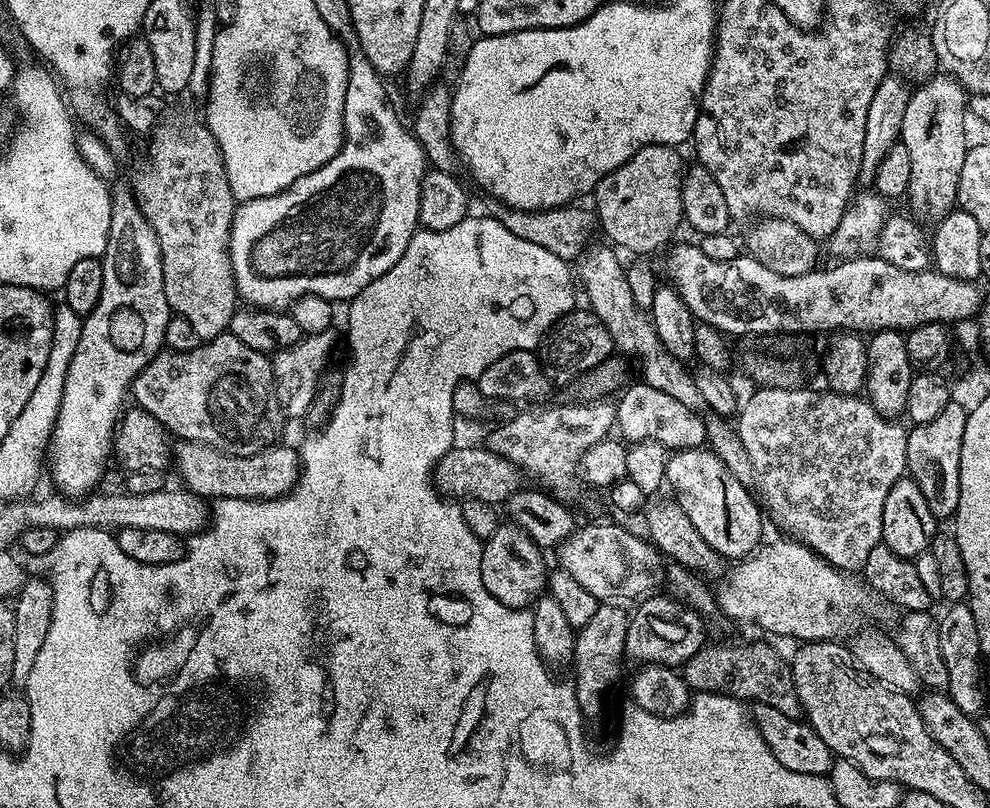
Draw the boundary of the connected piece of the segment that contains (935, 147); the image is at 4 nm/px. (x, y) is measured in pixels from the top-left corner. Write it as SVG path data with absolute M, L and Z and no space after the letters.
M947 74L933 75L921 84L924 85L908 97L900 131L899 143L904 144L910 154L910 186L906 200L912 203L911 211L921 221L939 222L957 207L958 178L970 147L968 132L964 129L966 93L963 86Z

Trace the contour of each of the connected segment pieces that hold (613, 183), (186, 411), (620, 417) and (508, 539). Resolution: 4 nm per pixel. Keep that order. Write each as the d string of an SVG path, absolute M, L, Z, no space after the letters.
M648 144L638 150L618 170L603 176L594 189L596 196L596 212L605 232L613 240L617 249L625 248L628 252L656 252L676 232L676 227L684 220L682 204L682 186L686 163L680 157L681 149L670 144Z
M229 331L189 352L157 352L156 357L134 378L130 396L135 407L146 410L180 440L197 440L235 456L254 454L277 443L276 431L280 428L282 412L277 403L272 361L265 353L250 350L246 342L238 342Z
M637 382L633 388L625 387L620 398L616 404L616 424L625 441L657 440L669 450L698 448L705 443L705 417L700 417L699 411L682 406L678 398L670 398L670 394L662 394L662 390L654 390L654 386L643 382Z
M504 522L498 530L494 530L491 538L483 541L483 546L480 567L482 586L486 586L486 590L490 590L490 594L508 608L531 609L545 595L550 575L550 568L544 565L544 556L540 553L543 552L541 545L515 523Z

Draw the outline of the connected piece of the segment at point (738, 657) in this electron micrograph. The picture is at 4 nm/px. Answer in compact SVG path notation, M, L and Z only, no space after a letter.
M709 643L685 661L682 675L689 689L696 692L720 692L758 704L779 705L783 696L791 697L794 692L789 665L768 644Z

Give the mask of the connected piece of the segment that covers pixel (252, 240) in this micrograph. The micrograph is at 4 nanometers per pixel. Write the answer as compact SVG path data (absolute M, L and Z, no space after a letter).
M359 50L349 55L348 69L348 90L344 99L344 144L340 148L340 153L330 158L330 162L326 162L318 170L298 178L298 182L294 182L278 194L243 201L232 215L232 229L228 234L228 252L232 263L232 278L236 286L236 294L245 305L255 306L260 310L284 310L303 296L321 296L333 302L339 302L339 300L350 302L363 288L370 286L370 282L382 278L382 274L386 274L386 270L390 270L390 266L394 266L398 258L402 258L406 246L412 241L412 235L418 231L420 181L424 179L426 171L424 148L409 129L408 132L404 129L403 122L396 117L395 110L388 105L388 96L384 93L383 82L380 81L383 80L381 73L376 72L374 66L370 66L370 62Z

